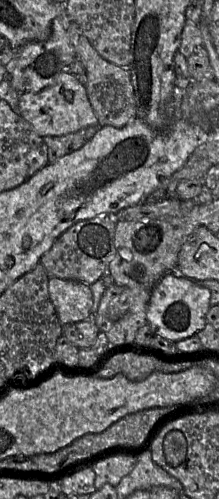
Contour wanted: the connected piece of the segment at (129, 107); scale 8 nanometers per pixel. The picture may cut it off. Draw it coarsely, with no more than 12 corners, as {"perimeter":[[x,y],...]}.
{"perimeter":[[70,23],[100,126],[136,114],[130,69],[104,59]]}

